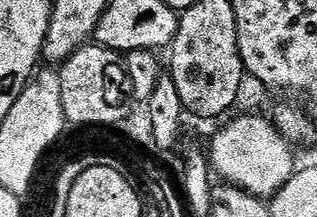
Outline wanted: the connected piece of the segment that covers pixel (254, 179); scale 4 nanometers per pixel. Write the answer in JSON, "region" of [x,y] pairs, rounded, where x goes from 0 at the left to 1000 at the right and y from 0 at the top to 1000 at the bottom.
{"region":[[[773,525],[710,581],[672,636],[672,677],[653,710],[666,733],[675,788],[700,802],[707,834],[729,857],[751,857],[785,894],[804,894],[836,922],[874,889],[905,848],[905,829],[931,797],[924,765],[924,691],[909,636],[871,576],[858,581],[836,544],[811,525]]]}

